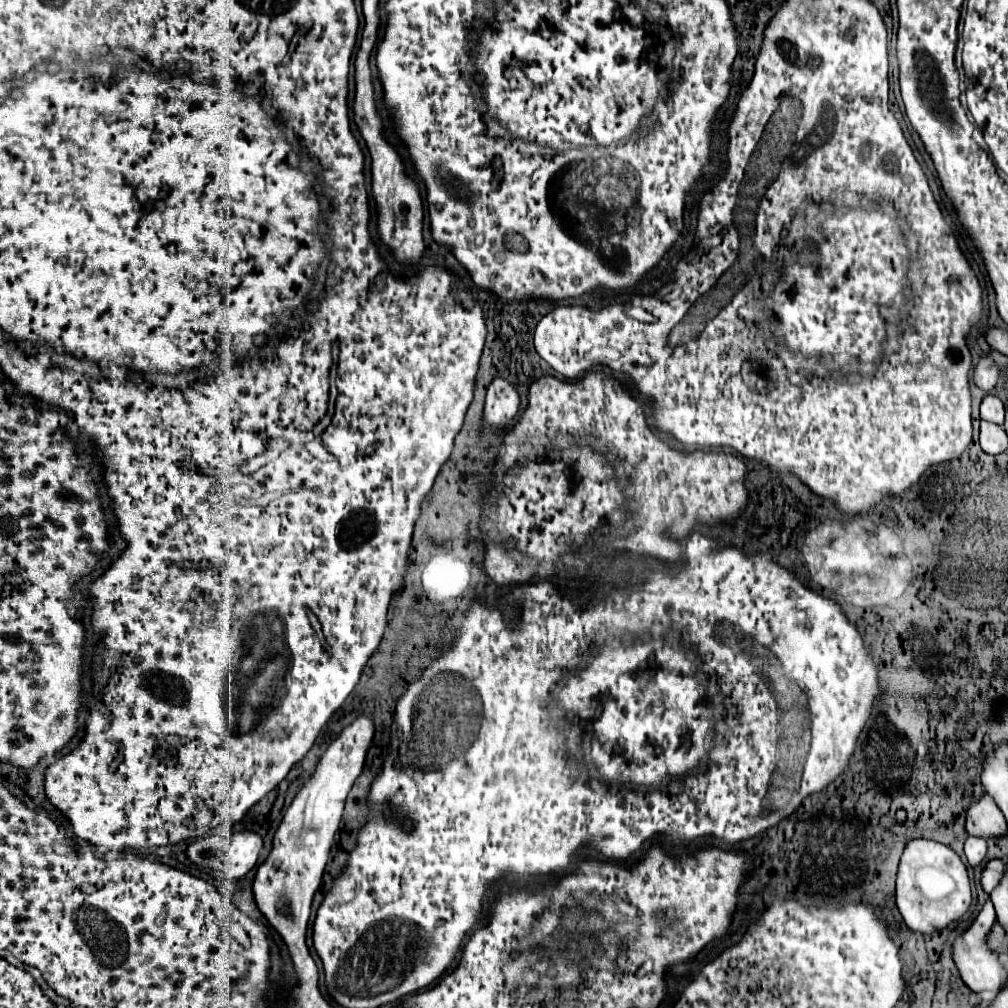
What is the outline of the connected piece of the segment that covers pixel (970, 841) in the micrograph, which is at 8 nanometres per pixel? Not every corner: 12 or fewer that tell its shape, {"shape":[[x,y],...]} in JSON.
{"shape":[[969,835],[965,857],[971,867],[981,865],[987,841]]}

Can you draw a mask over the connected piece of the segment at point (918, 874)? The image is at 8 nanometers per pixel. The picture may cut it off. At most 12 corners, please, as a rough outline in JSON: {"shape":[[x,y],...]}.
{"shape":[[937,841],[905,843],[897,907],[909,929],[961,921],[971,881]]}

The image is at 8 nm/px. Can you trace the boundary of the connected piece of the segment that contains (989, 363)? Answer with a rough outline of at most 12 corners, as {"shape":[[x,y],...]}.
{"shape":[[983,357],[973,369],[973,381],[989,393],[999,379],[999,367]]}

